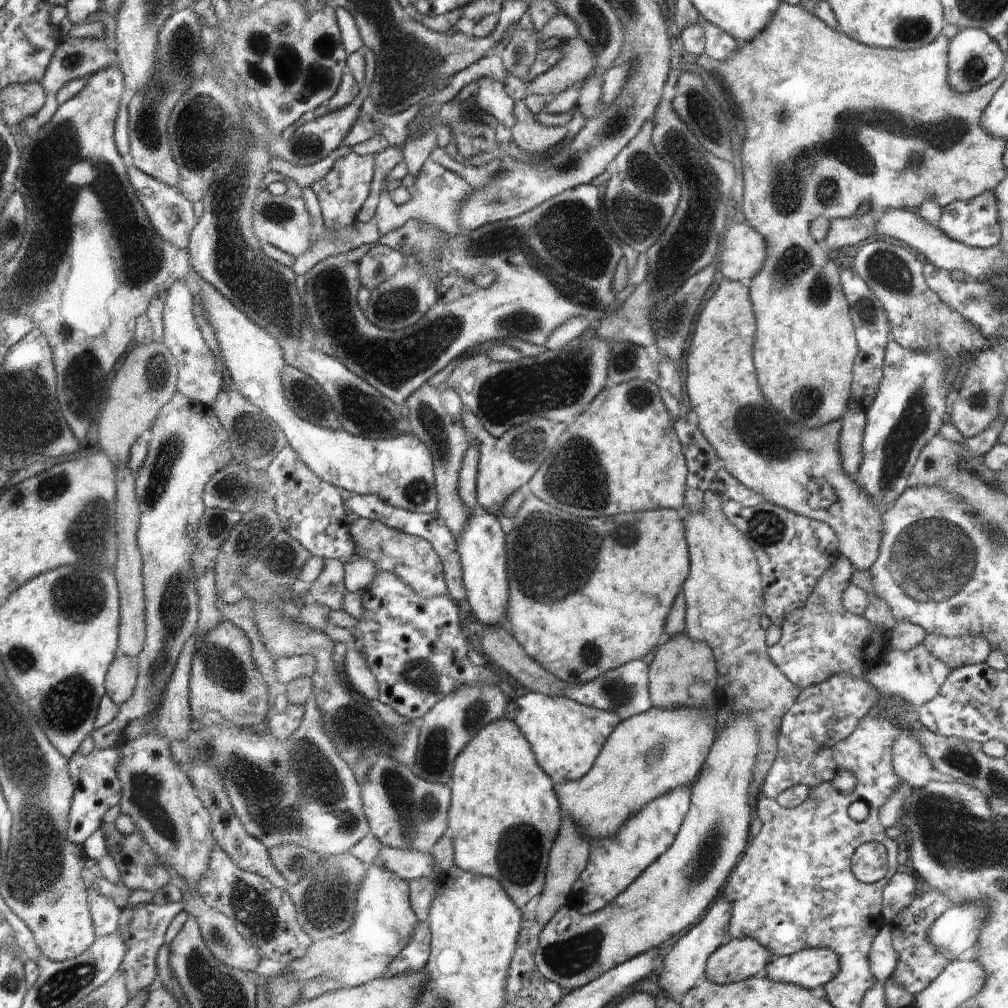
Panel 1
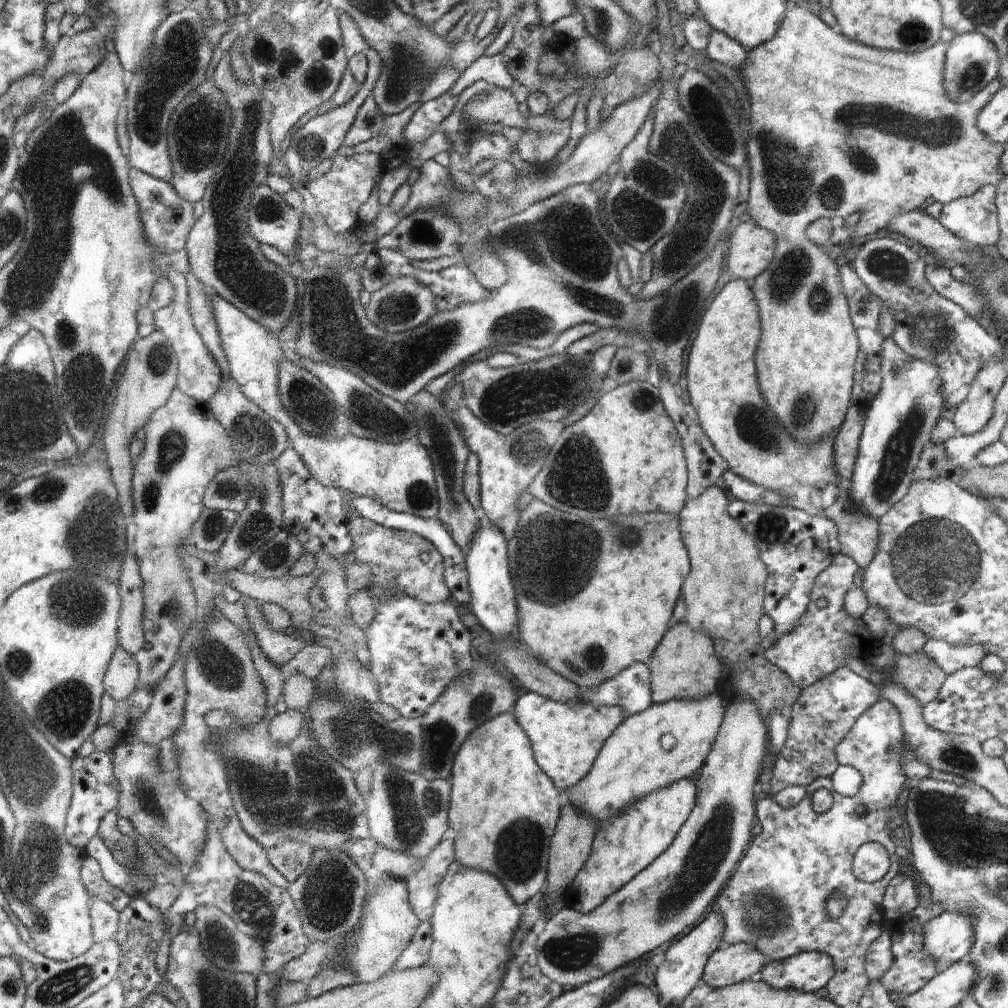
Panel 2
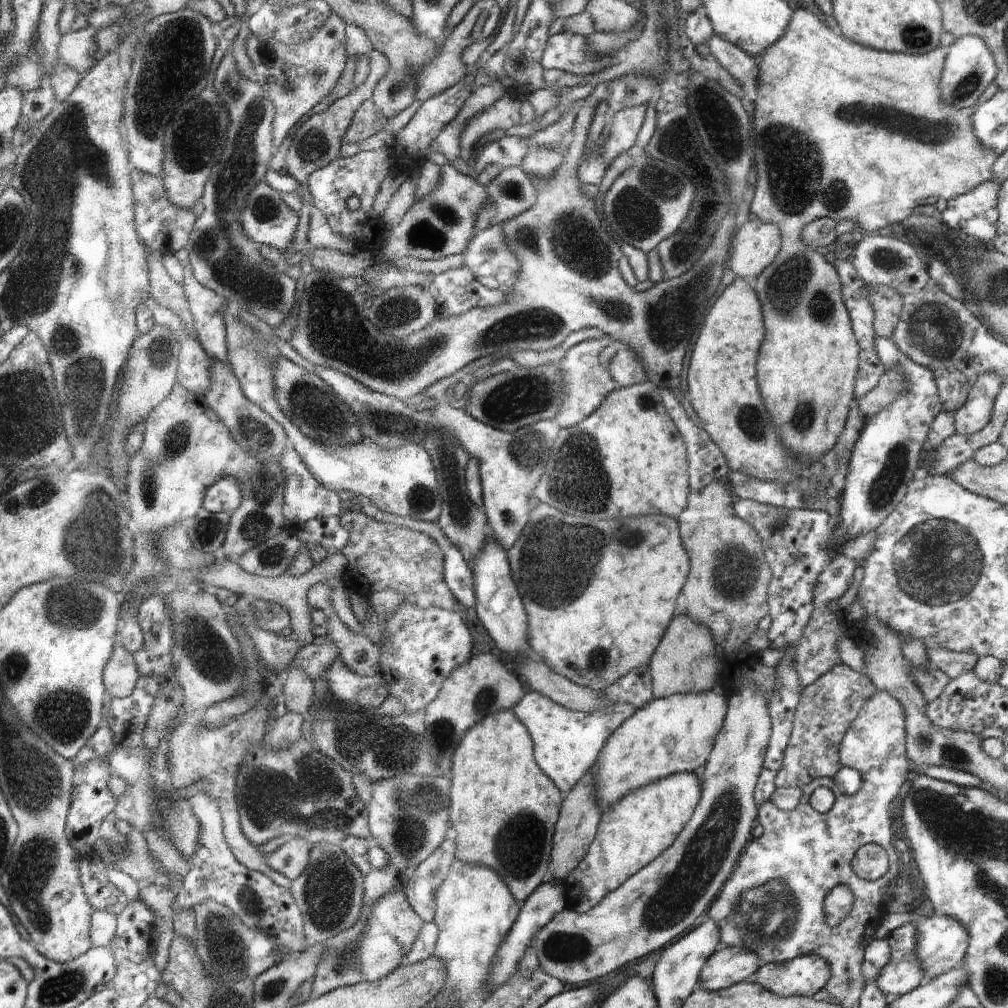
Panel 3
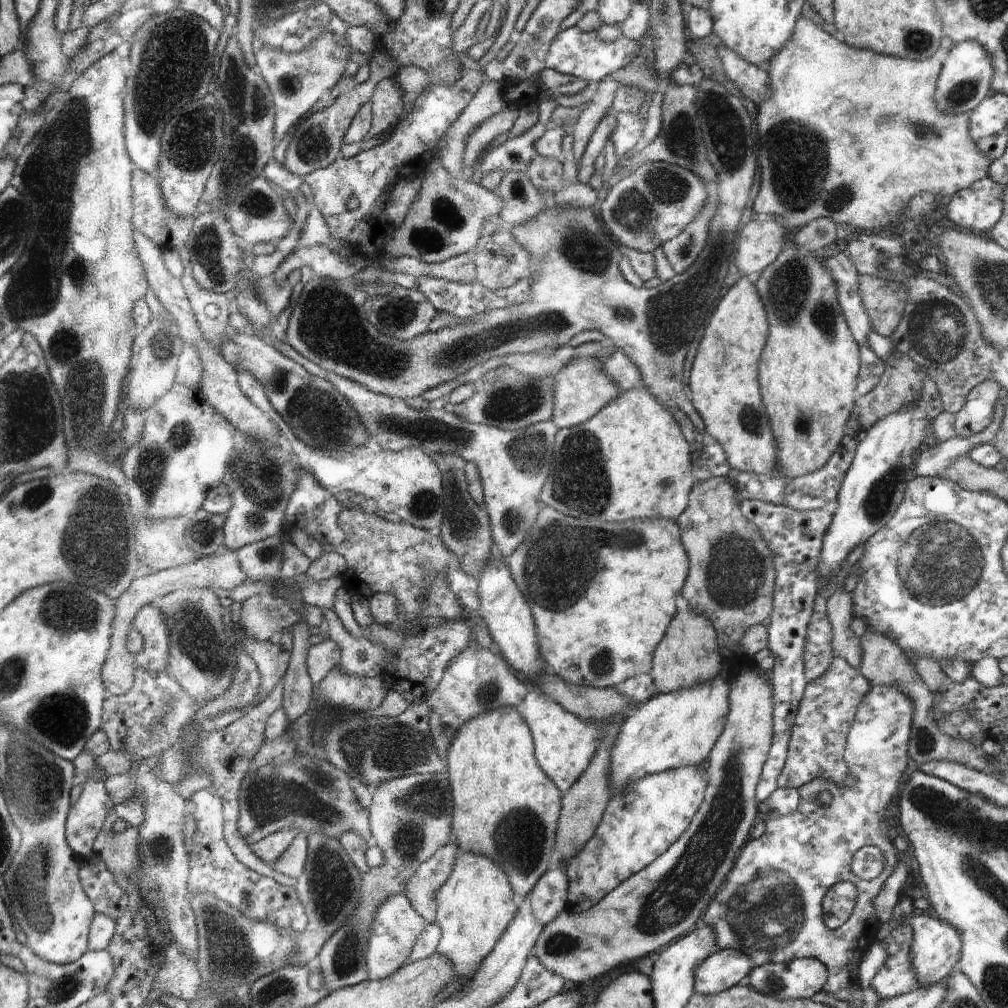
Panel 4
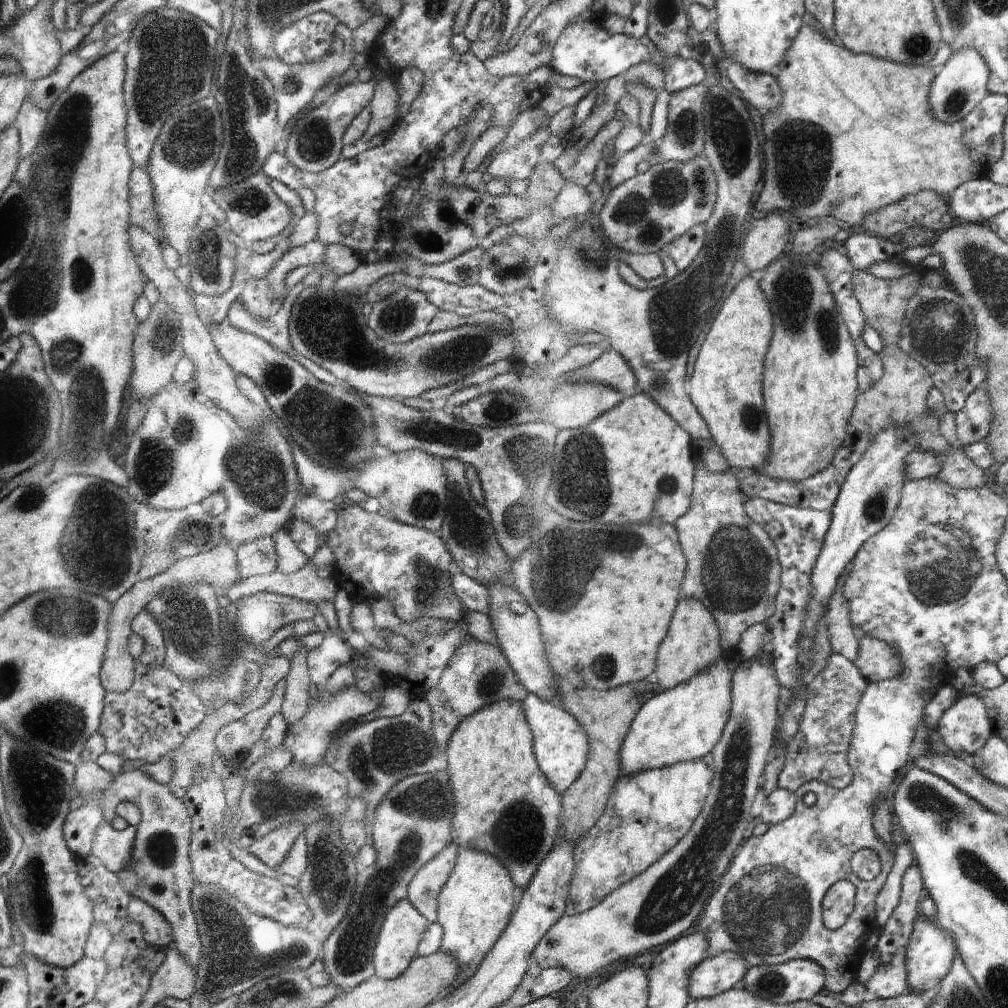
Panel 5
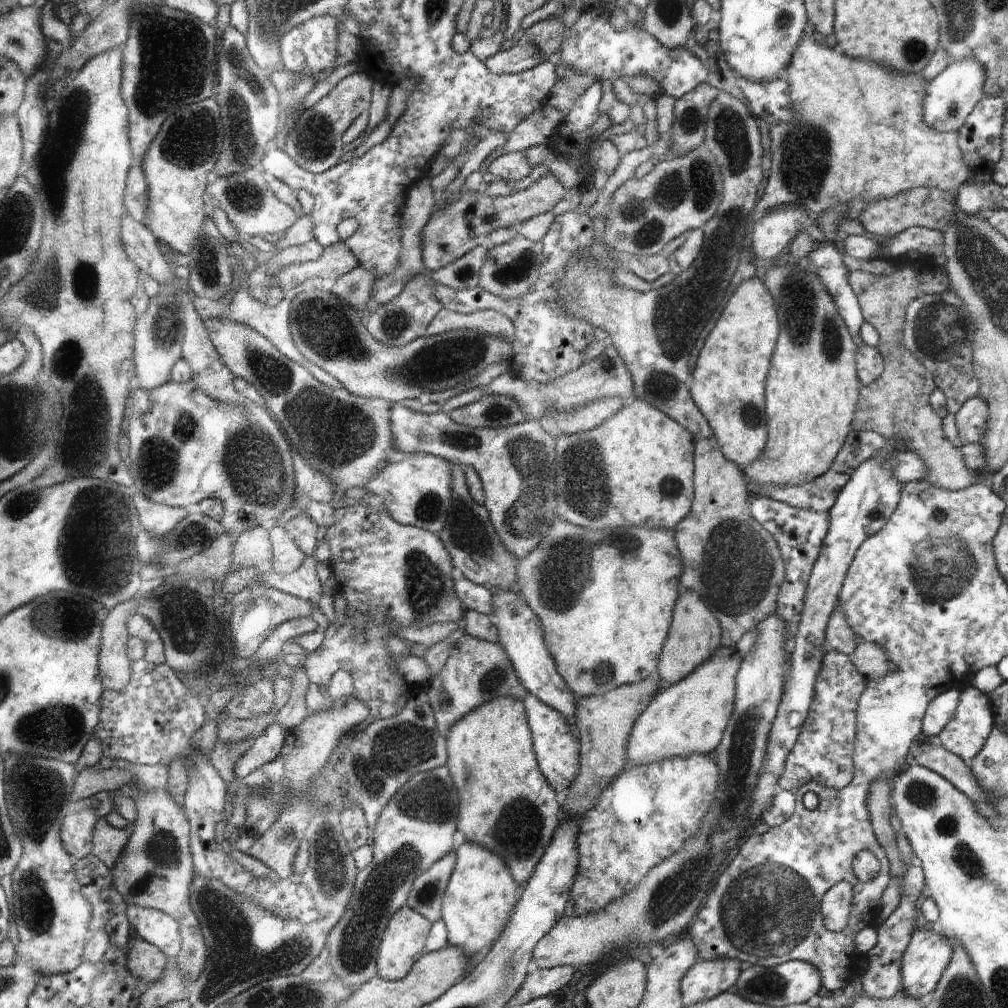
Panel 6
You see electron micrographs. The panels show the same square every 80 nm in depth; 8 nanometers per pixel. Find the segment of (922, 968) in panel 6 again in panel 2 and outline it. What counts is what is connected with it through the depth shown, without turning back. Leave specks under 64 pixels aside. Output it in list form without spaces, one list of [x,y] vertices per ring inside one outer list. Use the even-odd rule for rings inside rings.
[[[942,911],[923,928],[925,949],[937,962],[937,972],[958,961],[967,960],[973,945],[972,918],[960,913]]]

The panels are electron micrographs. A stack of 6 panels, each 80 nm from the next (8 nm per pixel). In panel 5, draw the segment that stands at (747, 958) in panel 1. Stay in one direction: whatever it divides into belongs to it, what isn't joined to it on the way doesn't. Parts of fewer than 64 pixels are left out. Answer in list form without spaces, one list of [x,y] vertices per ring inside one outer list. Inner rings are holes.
[[[723,952],[710,958],[706,956],[694,967],[689,976],[689,995],[692,999],[710,998],[729,991],[738,980],[742,980],[748,970],[747,962],[735,952]]]

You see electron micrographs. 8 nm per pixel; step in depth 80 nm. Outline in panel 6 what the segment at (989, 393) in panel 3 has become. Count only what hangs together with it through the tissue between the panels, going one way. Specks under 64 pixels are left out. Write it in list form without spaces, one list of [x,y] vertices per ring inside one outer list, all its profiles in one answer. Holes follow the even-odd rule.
[[[979,395],[969,398],[962,405],[962,408],[955,414],[955,423],[962,444],[981,442],[988,417],[988,405]]]

